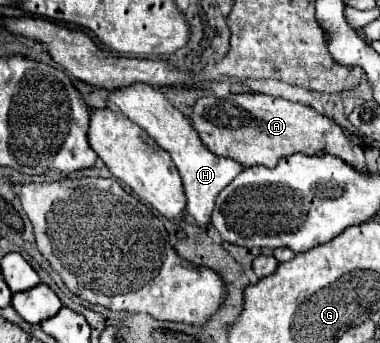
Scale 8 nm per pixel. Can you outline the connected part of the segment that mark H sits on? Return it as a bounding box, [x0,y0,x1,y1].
[108,83,244,225]

